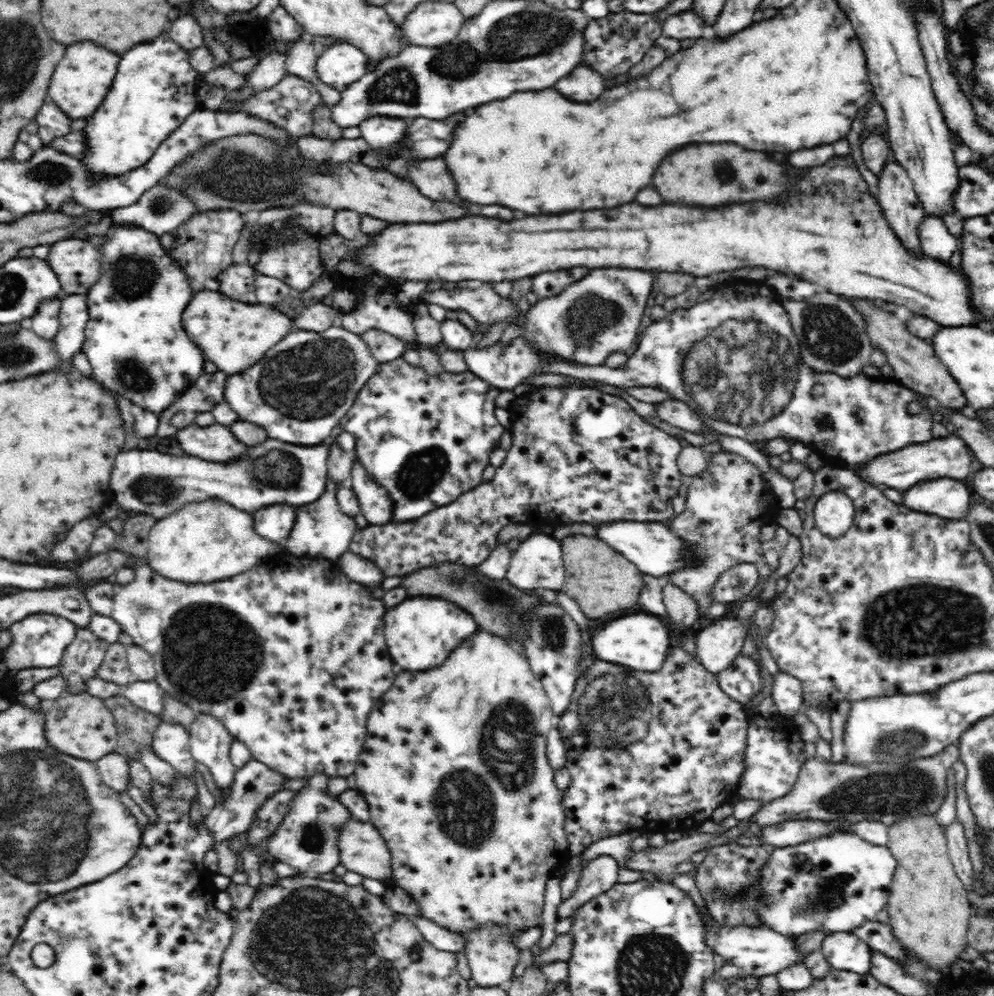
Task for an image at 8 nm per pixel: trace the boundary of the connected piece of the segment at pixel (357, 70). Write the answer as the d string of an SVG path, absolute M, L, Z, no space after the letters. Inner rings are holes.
M334 43L317 58L316 75L337 91L346 90L367 73L370 62L364 52L352 44Z

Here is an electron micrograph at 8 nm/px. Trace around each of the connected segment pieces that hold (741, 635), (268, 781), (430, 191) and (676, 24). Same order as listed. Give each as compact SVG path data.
M720 616L695 633L695 658L712 674L726 671L741 655L748 632L739 618Z
M252 759L246 762L242 768L237 769L231 791L223 797L219 805L216 805L208 813L208 820L204 822L206 829L212 834L214 846L216 843L228 841L240 833L246 832L252 823L255 812L262 806L263 801L280 790L280 782L284 775L268 768L266 764Z
M442 156L433 159L421 159L409 168L409 177L420 193L426 197L440 201L448 198L452 202L456 192L456 182L450 174L450 168Z
M692 10L668 17L663 24L664 36L680 41L704 39L709 34L709 29L710 26L704 25L704 21Z

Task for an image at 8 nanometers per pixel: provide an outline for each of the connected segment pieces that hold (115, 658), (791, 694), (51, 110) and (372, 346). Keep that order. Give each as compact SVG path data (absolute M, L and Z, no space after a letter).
M119 642L108 645L104 662L98 668L97 677L119 685L128 685L136 680L127 664L125 645Z
M782 670L772 674L771 697L782 714L794 716L803 710L803 684Z
M46 100L35 116L38 125L37 134L43 144L48 144L54 138L64 137L64 134L70 133L71 120L56 103Z
M370 329L363 332L361 336L367 342L368 350L379 363L400 358L406 349L411 347L397 336L383 330Z

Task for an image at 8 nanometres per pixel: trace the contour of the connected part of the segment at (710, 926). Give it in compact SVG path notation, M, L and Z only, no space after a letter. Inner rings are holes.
M696 872L678 875L672 881L673 886L680 888L686 892L699 910L705 922L705 939L711 948L712 954L721 956L724 964L734 964L744 970L747 975L755 977L775 975L783 968L794 964L794 962L803 962L804 954L798 953L795 944L795 938L787 938L781 936L774 930L768 928L750 928L744 925L744 930L720 930L720 926L716 926L717 920L712 917L712 913L708 910L706 901L702 898L700 889L696 886Z

